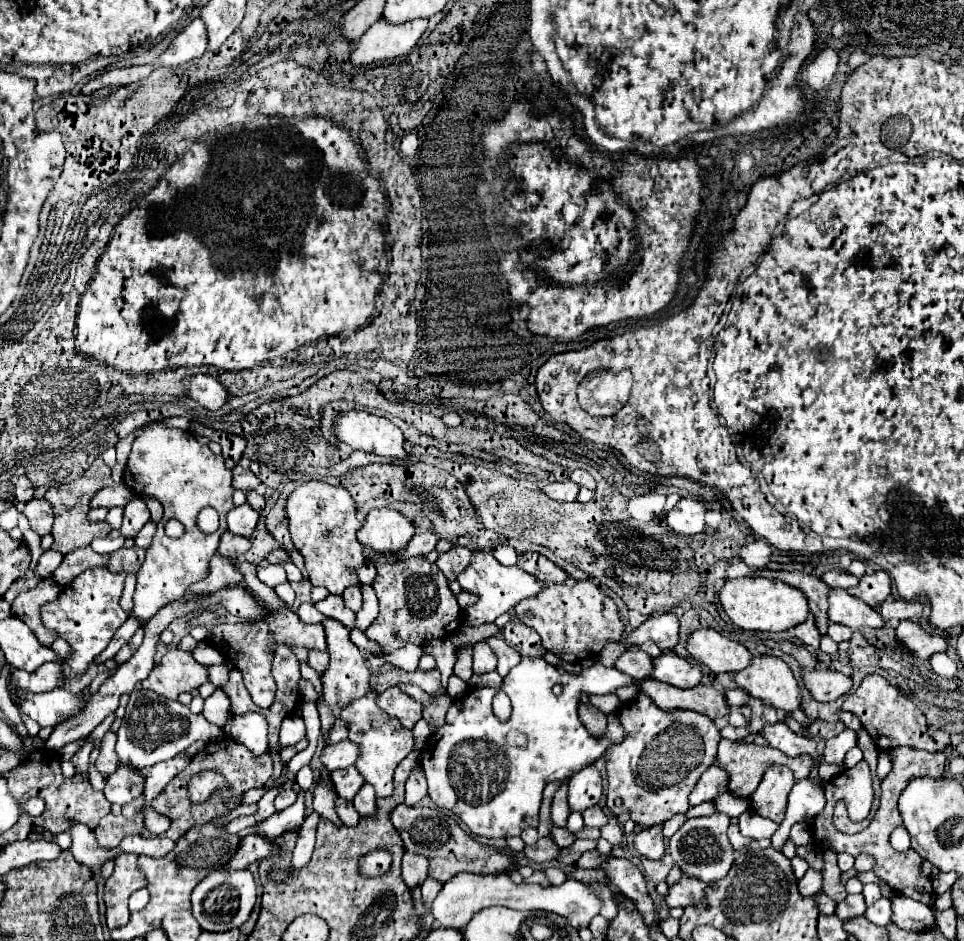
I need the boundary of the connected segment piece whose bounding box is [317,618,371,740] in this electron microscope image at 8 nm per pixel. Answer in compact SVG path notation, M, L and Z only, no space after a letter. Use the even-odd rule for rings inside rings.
M323 620L323 628L327 632L327 650L331 656L329 668L327 672L323 672L321 682L323 682L323 690L321 690L321 698L317 702L319 706L319 714L321 714L321 732L323 732L323 740L327 740L329 732L331 732L331 724L335 724L335 720L339 718L339 712L355 698L365 696L369 690L369 678L371 678L371 670L365 664L363 654L359 652L359 648L351 642L349 638L349 630L337 622L337 620Z

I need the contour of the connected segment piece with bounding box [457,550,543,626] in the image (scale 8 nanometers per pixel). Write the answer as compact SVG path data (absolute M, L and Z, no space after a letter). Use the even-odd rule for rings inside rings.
M475 552L471 564L457 576L457 582L461 584L463 590L473 592L479 596L479 602L473 604L471 608L465 610L465 622L469 626L479 626L479 624L489 624L495 622L497 616L509 612L511 608L515 608L521 600L537 596L543 590L543 584L539 580L535 580L535 576L531 576L529 572L523 572L517 566L503 566L499 564L493 554L489 552Z

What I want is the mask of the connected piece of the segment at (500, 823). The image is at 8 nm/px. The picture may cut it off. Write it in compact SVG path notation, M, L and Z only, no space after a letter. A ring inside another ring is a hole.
M521 658L517 668L513 668L505 678L501 690L511 698L513 714L509 722L499 722L491 710L495 688L471 688L461 698L453 700L453 706L447 712L445 726L435 730L421 754L421 768L429 784L429 798L445 810L455 812L465 826L477 836L485 838L509 838L519 836L525 828L539 826L539 806L543 786L553 780L569 780L575 772L585 766L591 766L601 758L611 744L619 744L625 738L619 712L607 714L607 730L603 738L595 738L581 724L577 714L577 704L581 692L587 694L611 694L619 686L631 686L633 678L619 672L615 666L607 668L595 662L589 668L583 668L581 674L573 676L569 672L559 674L553 664L547 664L543 658ZM553 686L561 686L561 694L553 694Z

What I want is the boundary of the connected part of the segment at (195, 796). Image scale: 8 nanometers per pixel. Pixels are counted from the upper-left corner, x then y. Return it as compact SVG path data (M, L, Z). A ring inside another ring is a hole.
M203 770L189 780L189 798L193 802L207 802L221 788L227 788L227 780L223 780L217 772Z

